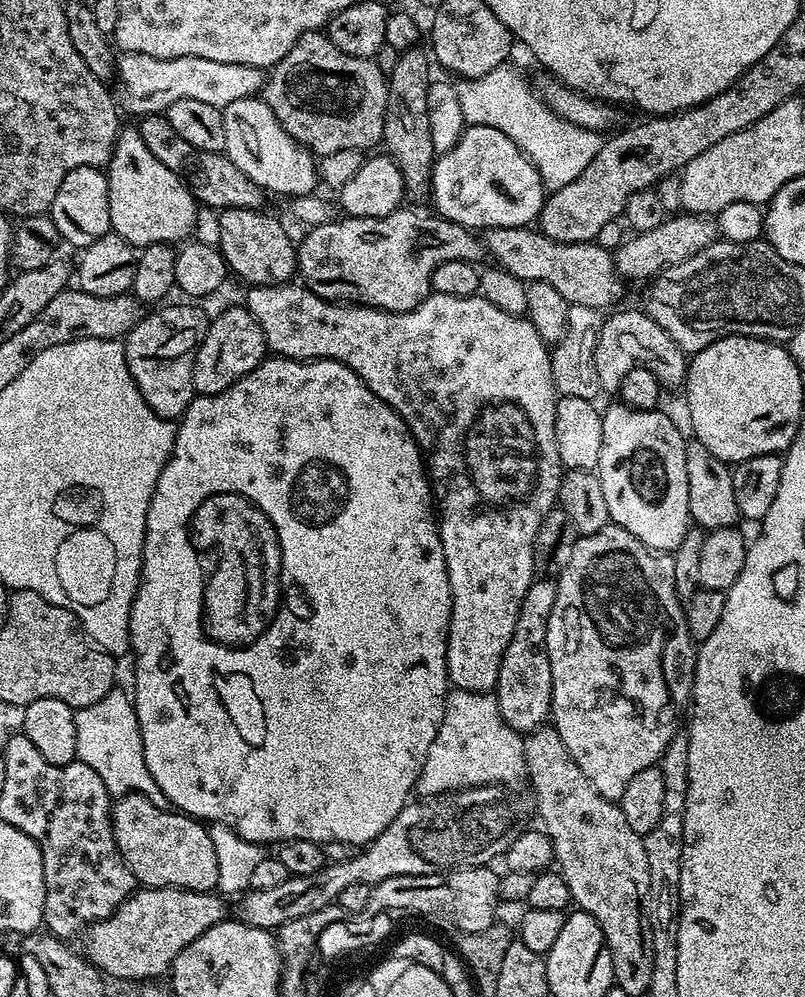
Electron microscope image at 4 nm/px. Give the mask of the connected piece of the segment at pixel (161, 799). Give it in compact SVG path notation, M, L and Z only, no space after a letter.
M116 686L110 694L106 694L106 698L94 702L94 706L76 709L74 726L78 730L76 759L98 773L98 778L106 782L109 796L119 798L129 793L139 793L154 802L154 806L169 807L166 794L158 790L158 782L154 782L154 778L150 778L150 770L146 770L136 706L129 693L127 696L120 686Z

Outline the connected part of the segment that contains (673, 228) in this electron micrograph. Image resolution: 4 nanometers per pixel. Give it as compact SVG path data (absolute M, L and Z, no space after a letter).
M693 212L672 214L661 224L654 226L654 230L638 232L628 237L615 249L616 269L625 281L655 278L667 273L674 266L686 262L686 258L694 258L706 246L716 243L718 239L718 224L712 216L699 216Z

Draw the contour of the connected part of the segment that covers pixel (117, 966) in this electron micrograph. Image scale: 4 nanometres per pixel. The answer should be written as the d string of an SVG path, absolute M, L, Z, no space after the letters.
M141 887L133 891L127 900L123 900L108 919L97 920L87 929L87 959L108 978L113 976L116 980L155 981L152 980L155 976L160 976L163 972L165 975L171 969L174 958L178 958L178 954L182 954L182 950L186 950L186 946L194 942L194 938L198 938L203 932L210 930L210 926L225 919L224 904L219 898L221 899L219 895L212 892L191 892L185 888Z

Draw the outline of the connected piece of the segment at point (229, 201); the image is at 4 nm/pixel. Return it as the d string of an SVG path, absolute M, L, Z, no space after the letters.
M167 115L145 116L139 121L138 127L142 142L146 142L146 150L150 150L150 154L154 154L154 158L158 158L158 162L162 162L162 166L174 170L174 174L178 174L180 179L192 189L193 196L201 205L215 210L225 208L263 209L265 207L266 193L264 189L256 185L250 178L246 178L246 174L242 174L242 170L238 170L238 166L234 166L234 162L227 154L203 152L190 146L190 142L186 142L186 138L179 136L174 130L174 126L170 126Z

